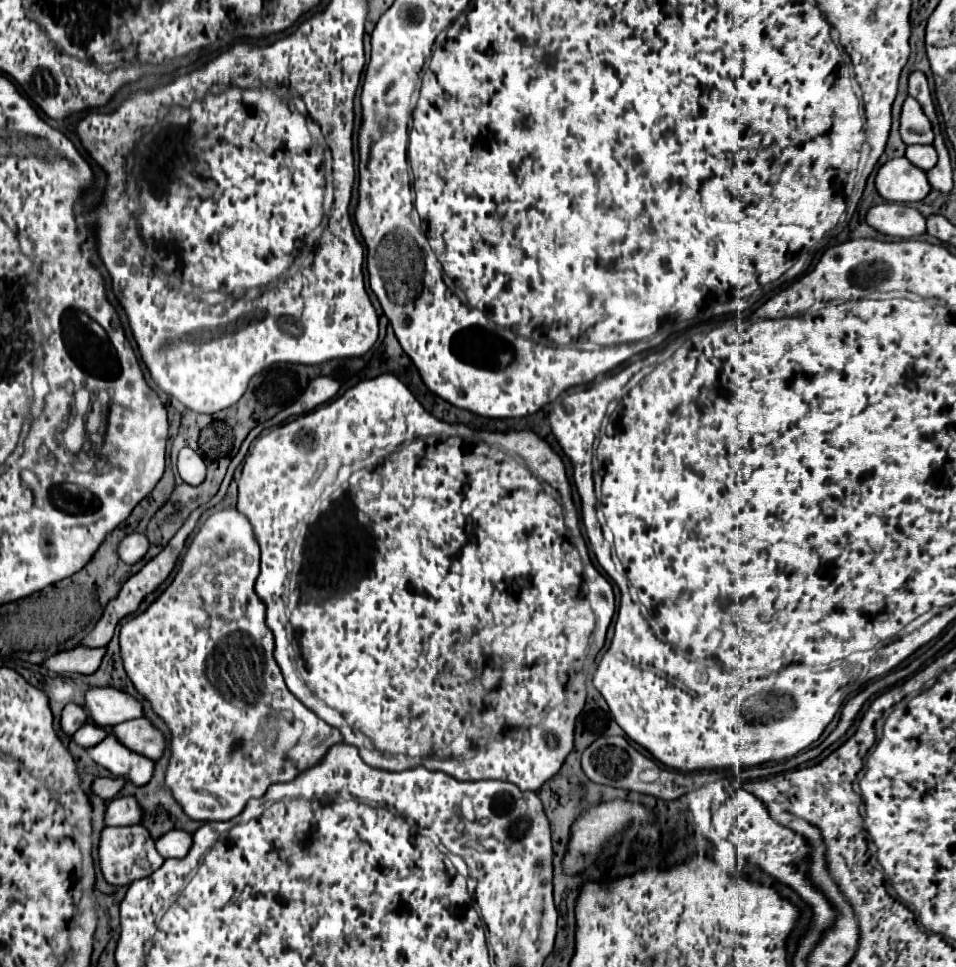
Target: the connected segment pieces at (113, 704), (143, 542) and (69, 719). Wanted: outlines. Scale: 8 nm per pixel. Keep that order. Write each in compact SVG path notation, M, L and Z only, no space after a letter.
M112 686L88 690L86 706L98 726L116 726L124 720L134 720L144 714L142 704L136 698Z
M130 534L120 542L118 554L126 564L136 564L146 556L148 548L150 548L150 542L144 534Z
M68 704L68 706L62 710L62 720L60 720L60 724L62 724L62 730L64 730L68 736L72 736L84 722L86 722L86 712L84 712L82 706L78 706L78 704Z

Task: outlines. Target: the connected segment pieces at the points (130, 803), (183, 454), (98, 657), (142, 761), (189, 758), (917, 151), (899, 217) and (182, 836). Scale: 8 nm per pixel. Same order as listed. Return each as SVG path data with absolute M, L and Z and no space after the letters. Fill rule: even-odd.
M134 796L114 798L106 810L106 826L132 826L140 824L144 812Z
M190 448L180 450L178 454L178 474L190 486L200 486L206 480L206 462Z
M76 646L72 650L58 652L56 656L48 658L44 666L56 674L94 674L106 654L106 648L90 648L90 646Z
M106 736L100 744L90 748L90 756L96 764L108 768L116 778L126 778L136 786L148 784L154 774L154 762L146 756L128 750L116 736Z
M234 508L214 512L194 536L174 582L150 604L146 612L122 622L120 648L124 668L136 690L150 700L154 712L172 732L172 758L166 770L166 784L192 820L210 822L238 816L252 796L260 798L274 782L294 780L302 770L308 770L302 762L316 764L330 746L342 742L336 728L316 718L316 714L312 714L312 710L308 710L298 698L292 698L284 686L282 672L272 654L274 636L264 624L266 608L254 592L258 570L260 550L252 538L250 522ZM274 708L294 712L294 718L304 726L296 746L286 752L276 750L274 740L270 742L266 738L264 744L258 740L260 720Z
M932 144L930 146L908 146L906 148L906 158L914 166L918 166L918 168L922 168L926 172L936 166L936 150L934 150Z
M880 204L870 208L866 216L868 224L882 234L898 236L898 238L914 238L926 232L924 216L906 204Z
M170 830L156 840L156 848L164 858L184 858L192 846L192 834L184 830Z

